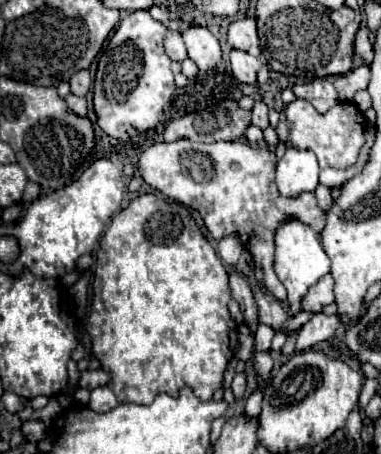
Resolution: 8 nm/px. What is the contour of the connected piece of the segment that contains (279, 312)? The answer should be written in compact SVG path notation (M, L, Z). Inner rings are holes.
M253 287L253 295L259 307L259 323L269 325L275 331L283 331L289 335L293 331L299 331L311 319L311 313L307 311L301 311L299 315L289 317L283 305L277 299L273 299L269 293L265 293L265 289L261 287Z

